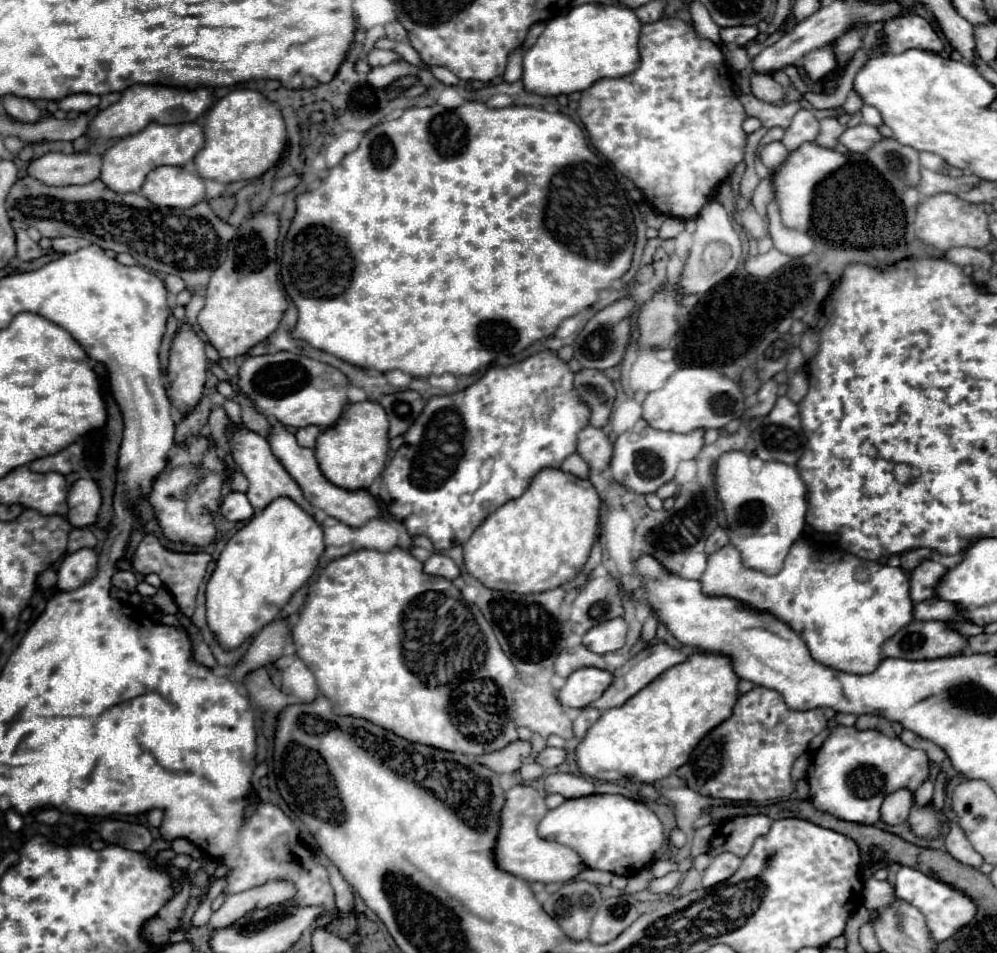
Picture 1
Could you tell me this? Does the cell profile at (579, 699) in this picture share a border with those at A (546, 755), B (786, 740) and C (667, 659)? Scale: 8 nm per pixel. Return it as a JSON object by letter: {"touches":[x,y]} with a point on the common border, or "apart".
{"A":"apart","B":"apart","C":{"touches":[604,691]}}

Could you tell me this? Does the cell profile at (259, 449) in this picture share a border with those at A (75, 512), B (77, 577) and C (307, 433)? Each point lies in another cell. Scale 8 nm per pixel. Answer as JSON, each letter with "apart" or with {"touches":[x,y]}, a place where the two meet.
{"A":"apart","B":"apart","C":"apart"}

